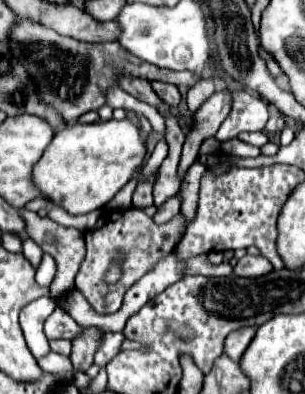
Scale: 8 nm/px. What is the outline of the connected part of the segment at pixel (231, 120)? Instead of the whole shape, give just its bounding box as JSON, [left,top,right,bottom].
[216,90,268,142]

